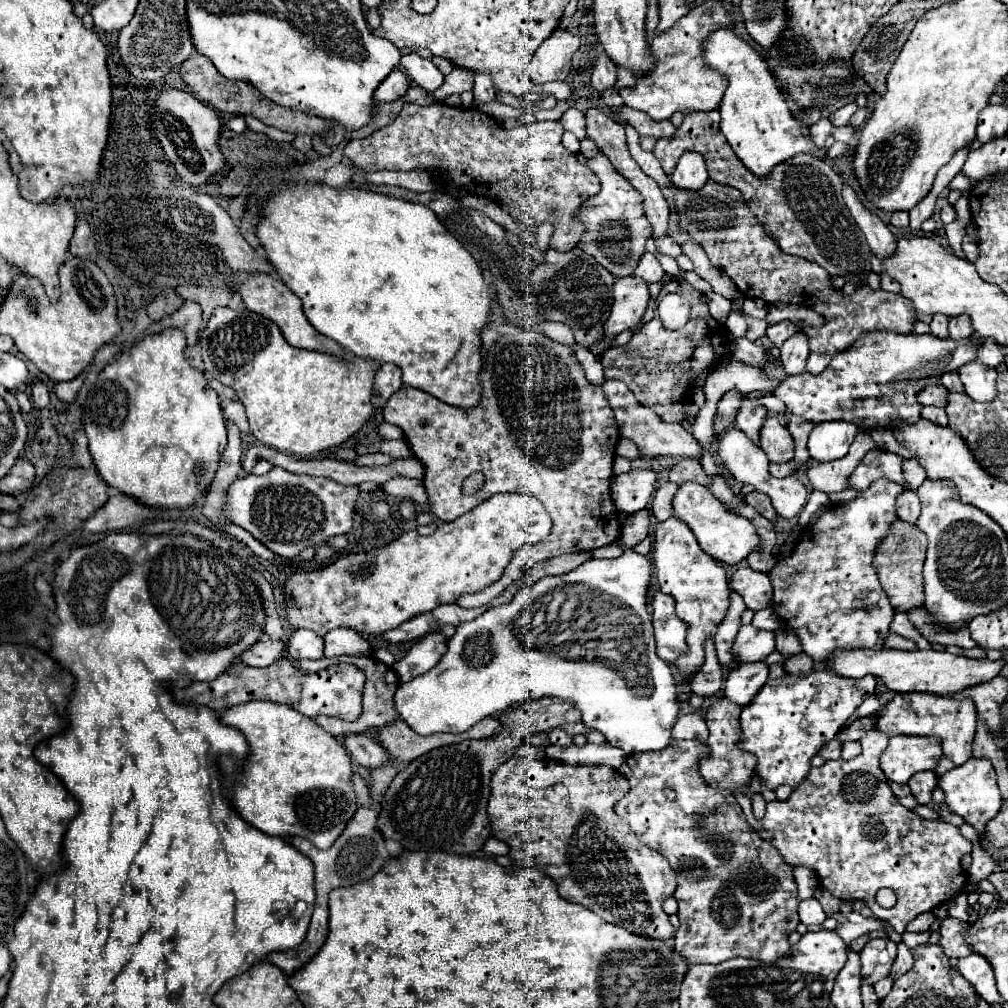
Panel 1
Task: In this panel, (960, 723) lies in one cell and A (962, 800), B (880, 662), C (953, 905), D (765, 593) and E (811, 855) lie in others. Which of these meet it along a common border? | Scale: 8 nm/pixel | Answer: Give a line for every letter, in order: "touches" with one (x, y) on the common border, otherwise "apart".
A: touches (964, 763)
B: touches (924, 692)
C: apart
D: apart
E: touches (883, 731)

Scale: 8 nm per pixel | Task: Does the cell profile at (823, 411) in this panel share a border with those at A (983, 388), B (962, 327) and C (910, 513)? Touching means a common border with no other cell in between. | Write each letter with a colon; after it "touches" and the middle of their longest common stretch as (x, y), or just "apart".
A: touches (966, 363)
B: touches (962, 339)
C: apart

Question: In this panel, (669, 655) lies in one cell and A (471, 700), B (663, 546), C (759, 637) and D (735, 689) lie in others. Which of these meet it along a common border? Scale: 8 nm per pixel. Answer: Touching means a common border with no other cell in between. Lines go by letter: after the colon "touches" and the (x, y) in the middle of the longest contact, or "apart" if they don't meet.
A: touches (655, 642)
B: touches (680, 620)
C: apart
D: apart

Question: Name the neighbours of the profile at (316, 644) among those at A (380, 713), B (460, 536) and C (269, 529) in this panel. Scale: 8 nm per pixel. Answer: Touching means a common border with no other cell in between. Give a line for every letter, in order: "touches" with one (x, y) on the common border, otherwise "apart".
A: touches (309, 658)
B: touches (309, 629)
C: apart

